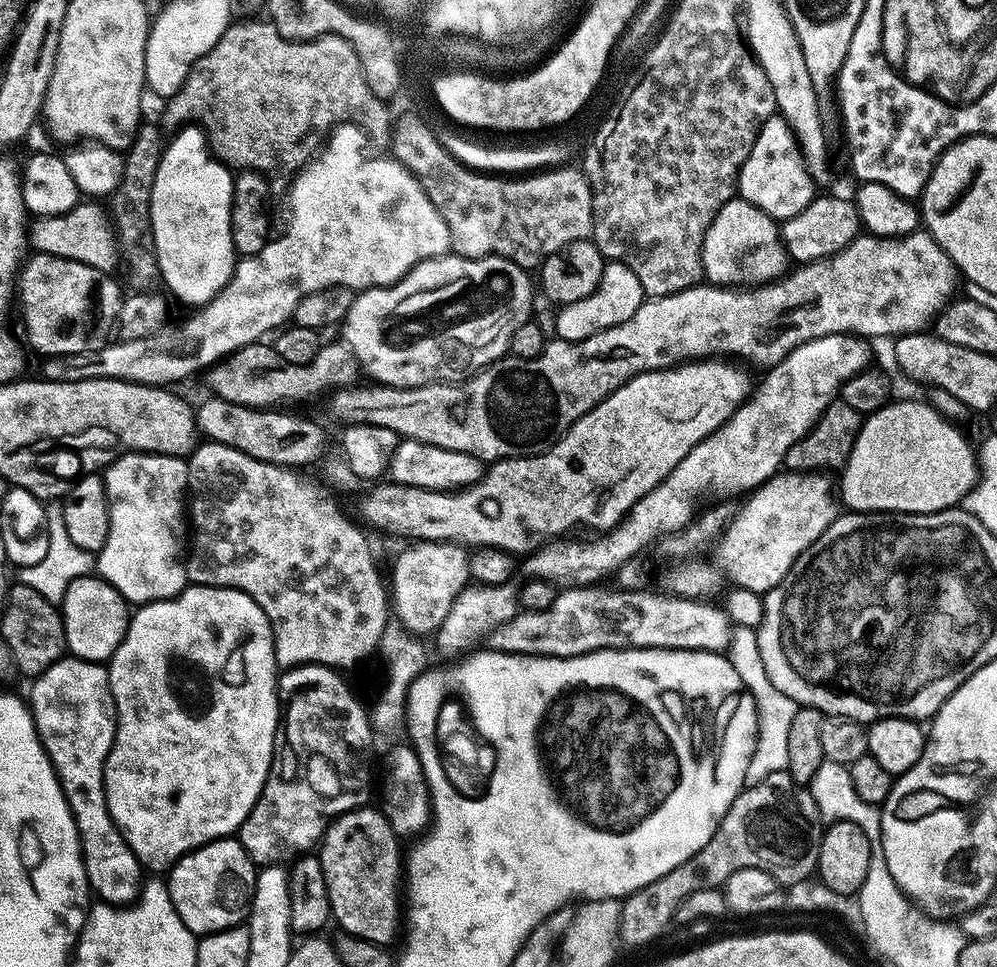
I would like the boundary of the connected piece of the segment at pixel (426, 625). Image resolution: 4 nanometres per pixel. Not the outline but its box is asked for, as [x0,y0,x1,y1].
[390,540,470,637]

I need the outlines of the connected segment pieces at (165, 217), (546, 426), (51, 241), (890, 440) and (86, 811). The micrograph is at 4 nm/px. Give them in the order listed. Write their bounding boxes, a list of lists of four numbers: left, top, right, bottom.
[[150,126,238,306],[328,230,957,462],[30,202,122,274],[838,400,978,516],[30,654,142,906]]

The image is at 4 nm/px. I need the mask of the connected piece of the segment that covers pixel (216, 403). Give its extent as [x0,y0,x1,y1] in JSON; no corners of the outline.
[195,398,324,470]

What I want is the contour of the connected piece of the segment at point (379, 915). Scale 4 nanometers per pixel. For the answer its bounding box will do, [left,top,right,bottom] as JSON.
[318,806,402,946]

